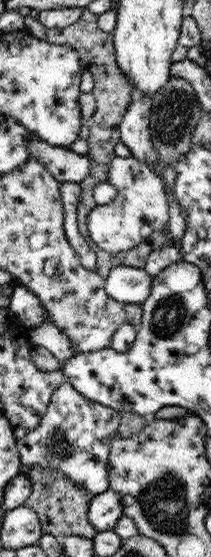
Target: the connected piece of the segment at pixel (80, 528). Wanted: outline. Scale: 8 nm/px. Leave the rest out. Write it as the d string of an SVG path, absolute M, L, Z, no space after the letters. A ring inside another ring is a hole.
M31 467L29 479L32 493L24 502L27 508L32 508L38 514L44 534L62 539L68 536L80 536L92 539L98 532L91 526L89 520L90 504L94 494L88 493L83 487L76 485L69 477L62 475L51 467Z

